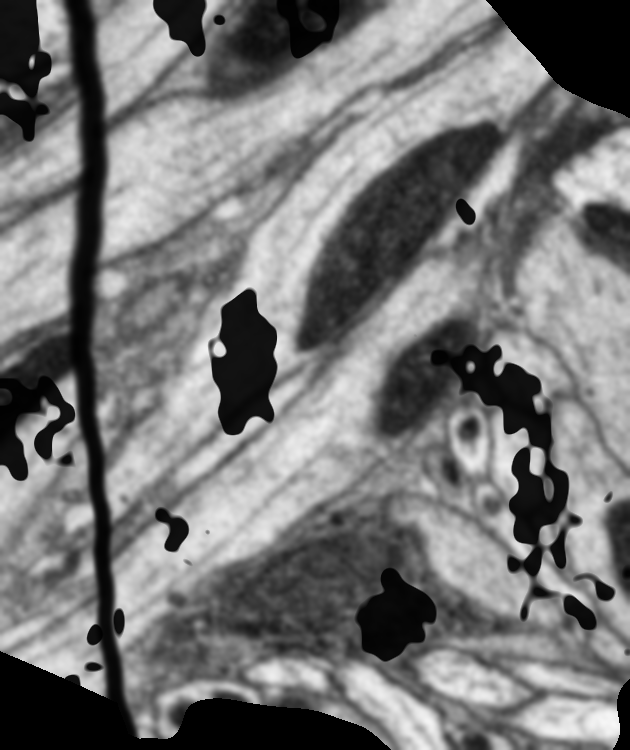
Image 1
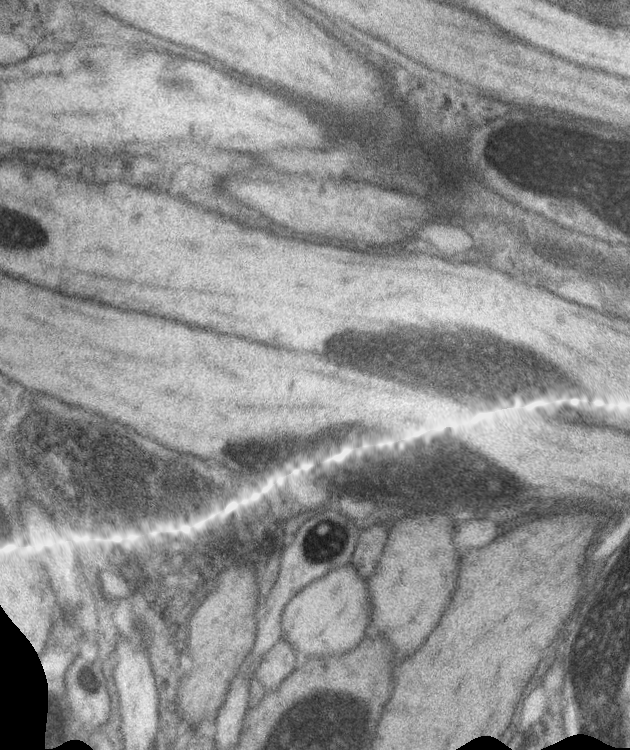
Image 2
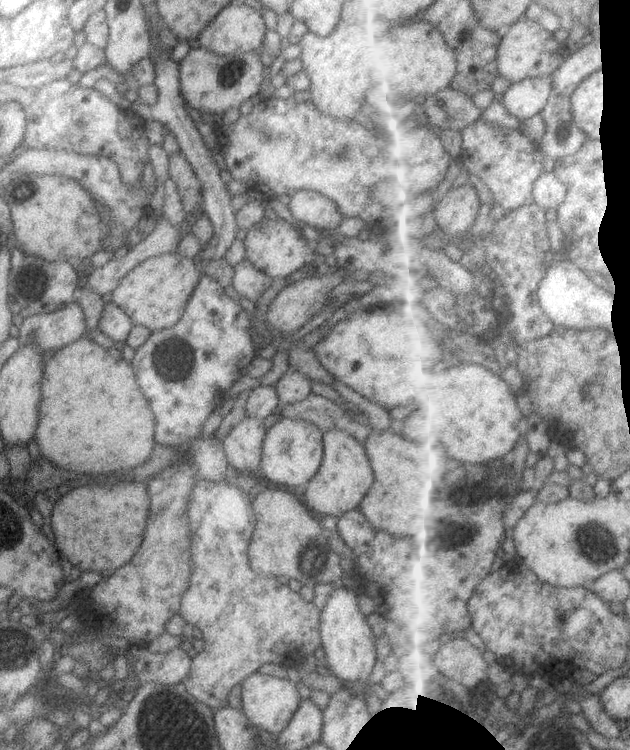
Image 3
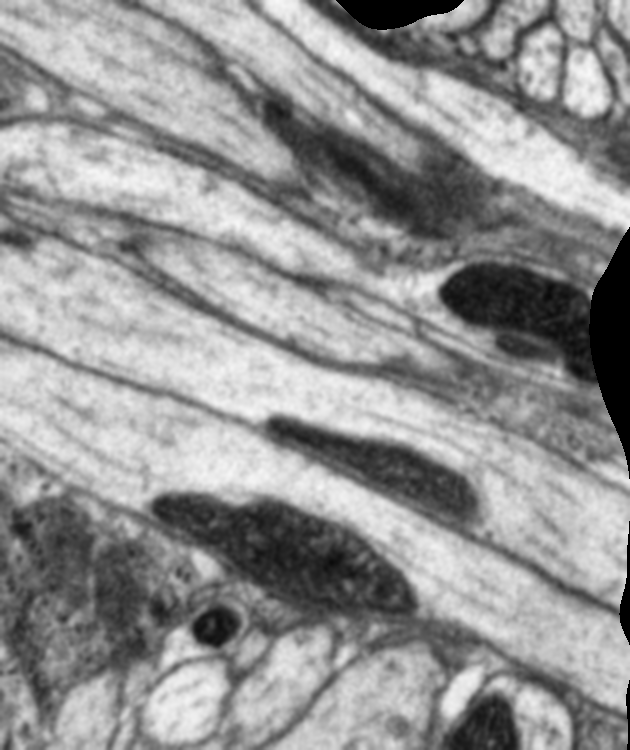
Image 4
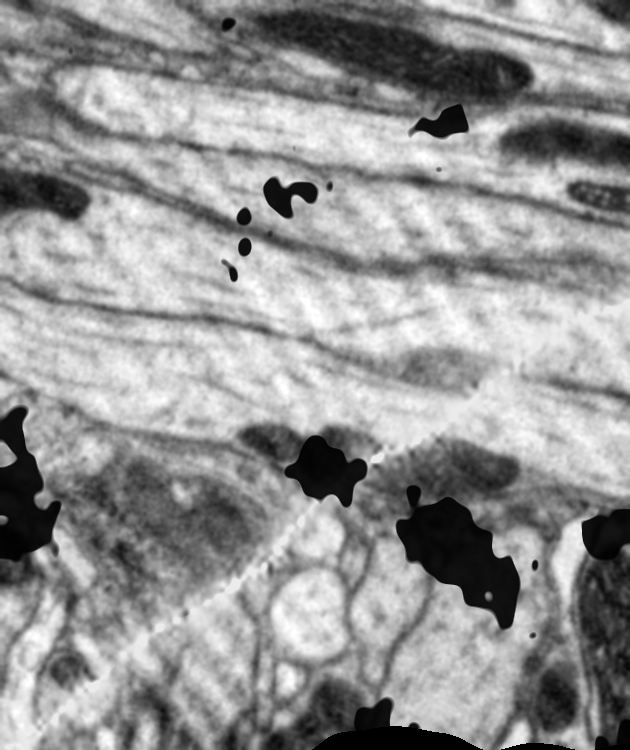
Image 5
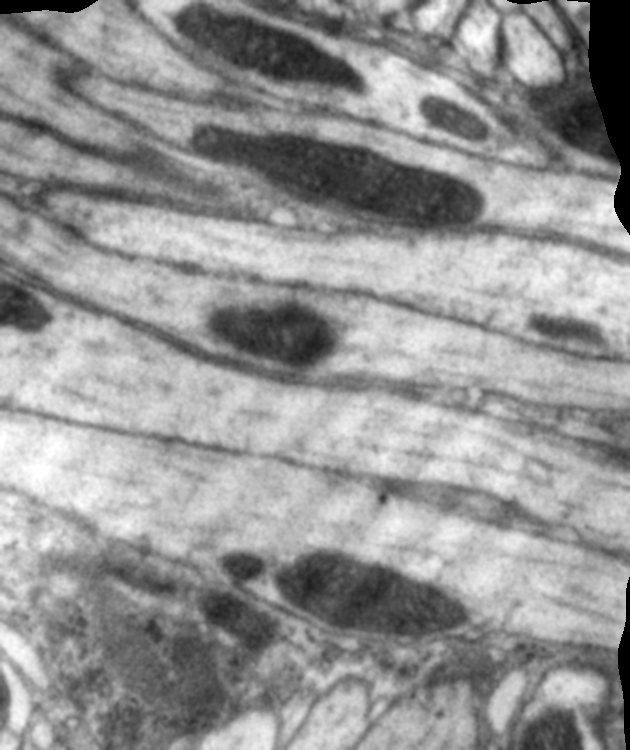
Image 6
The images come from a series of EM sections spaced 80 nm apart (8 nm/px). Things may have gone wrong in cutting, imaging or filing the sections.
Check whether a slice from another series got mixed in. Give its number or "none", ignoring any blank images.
3

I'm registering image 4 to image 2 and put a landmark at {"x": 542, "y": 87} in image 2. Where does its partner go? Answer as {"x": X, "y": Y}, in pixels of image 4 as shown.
{"x": 508, "y": 224}

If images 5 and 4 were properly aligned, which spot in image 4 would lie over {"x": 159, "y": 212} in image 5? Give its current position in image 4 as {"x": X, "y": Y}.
{"x": 123, "y": 280}

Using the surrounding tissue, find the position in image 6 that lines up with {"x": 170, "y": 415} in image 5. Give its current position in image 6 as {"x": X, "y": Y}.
{"x": 127, "y": 529}

